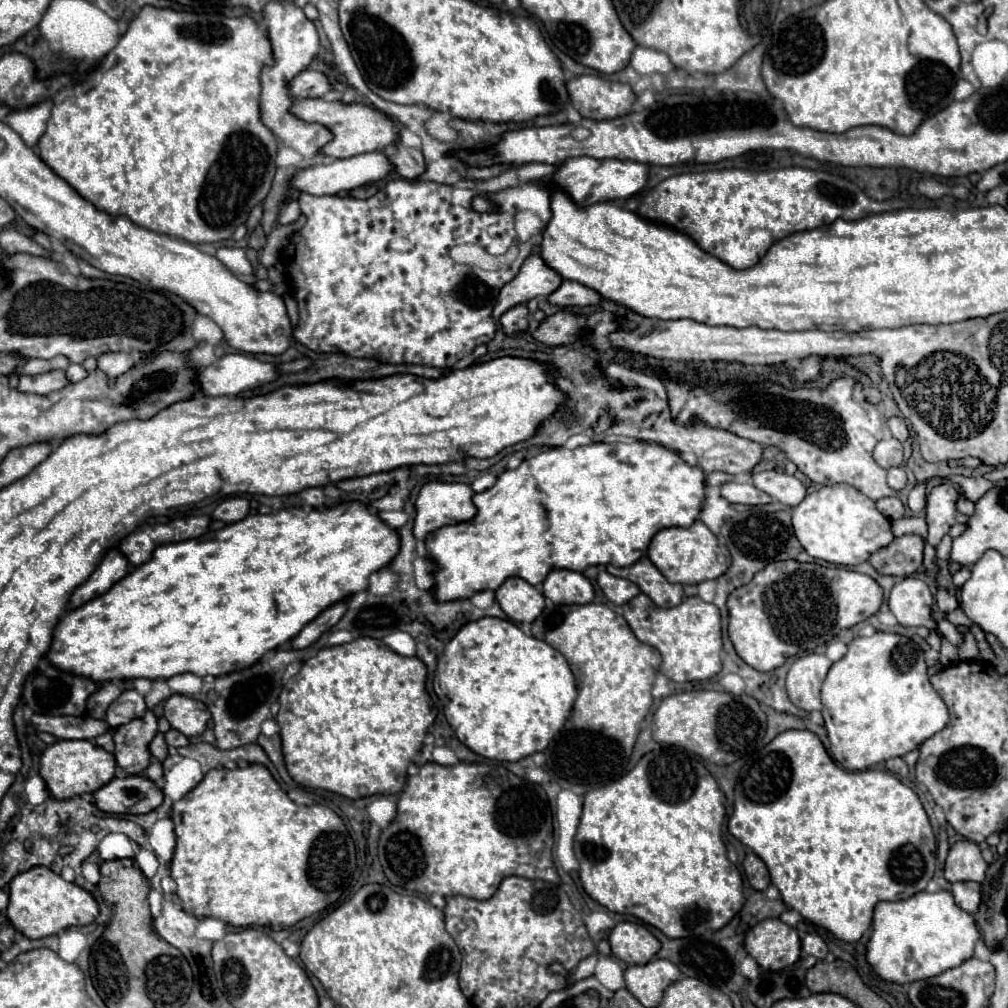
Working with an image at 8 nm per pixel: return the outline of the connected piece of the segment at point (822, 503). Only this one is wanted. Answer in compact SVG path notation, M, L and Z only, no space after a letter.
M847 483L821 487L809 493L807 499L793 509L793 529L795 537L813 559L849 567L867 561L871 553L885 547L895 537L891 531L891 521L877 511L875 501Z

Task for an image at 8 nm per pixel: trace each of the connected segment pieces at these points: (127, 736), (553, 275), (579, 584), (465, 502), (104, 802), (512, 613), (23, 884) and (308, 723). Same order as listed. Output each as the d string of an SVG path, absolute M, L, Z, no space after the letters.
M151 709L145 711L143 717L135 717L133 721L117 727L115 741L115 759L117 765L127 773L143 773L149 765L147 743L157 733L157 717Z
M541 255L527 257L517 277L501 289L493 309L493 319L497 321L507 309L519 303L527 303L533 297L549 297L553 291L561 287L561 283L561 275L555 269L551 269Z
M553 569L541 585L543 595L551 599L555 605L569 603L591 603L595 593L593 585L583 573L569 569Z
M433 481L423 485L415 501L417 515L413 535L425 541L429 533L441 527L475 519L477 509L473 505L473 495L473 489L465 483Z
M127 775L97 789L93 799L97 809L105 813L149 813L161 805L163 791L143 775Z
M507 579L497 591L495 591L497 603L501 605L501 609L505 611L505 615L515 621L515 623L523 623L523 621L535 621L537 615L543 611L545 607L545 597L527 581L523 579Z
M33 867L16 875L9 883L9 907L7 917L17 931L29 939L41 939L57 935L67 927L89 925L99 915L97 901L79 885L65 881L61 875L47 867Z
M359 637L351 643L339 645L339 647L325 647L319 649L315 657L307 659L301 667L301 671L297 675L293 675L287 685L283 687L281 695L279 695L279 713L277 713L277 723L281 727L281 743L283 743L283 757L285 757L285 765L287 771L291 775L291 779L295 783L299 783L301 787L307 789L327 789L333 793L339 793L343 797L349 799L361 799L361 797L369 797L369 795L395 795L403 789L405 785L405 777L407 777L407 767L413 761L413 757L421 751L423 747L423 739L427 735L427 729L431 727L431 723L437 717L437 711L433 707L433 701L429 697L429 693L425 691L425 679L427 679L427 667L421 659L417 657L403 657L395 651L391 651L381 639L371 639L371 637Z

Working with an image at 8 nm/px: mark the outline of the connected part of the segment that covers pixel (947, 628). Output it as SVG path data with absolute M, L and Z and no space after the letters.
M939 619L939 621L937 621L937 629L943 633L943 637L945 637L949 643L953 643L953 645L961 645L961 643L963 643L963 637L959 635L957 627L955 627L951 621Z

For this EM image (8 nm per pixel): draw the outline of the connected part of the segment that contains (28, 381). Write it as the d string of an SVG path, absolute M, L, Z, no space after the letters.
M49 371L49 373L43 373L43 375L23 375L21 381L19 381L19 391L23 393L37 393L37 395L47 395L51 391L57 391L57 389L63 389L67 385L67 377L65 377L65 371Z

